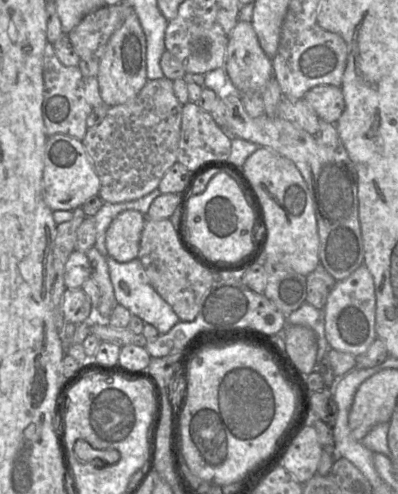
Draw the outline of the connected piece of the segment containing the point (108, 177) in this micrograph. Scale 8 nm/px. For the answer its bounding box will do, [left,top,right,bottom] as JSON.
[82,77,182,203]

